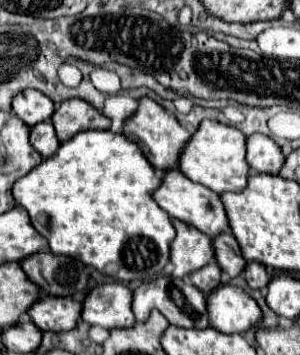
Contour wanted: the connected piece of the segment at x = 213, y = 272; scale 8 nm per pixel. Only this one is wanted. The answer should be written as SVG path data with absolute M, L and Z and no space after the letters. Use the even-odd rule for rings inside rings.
M211 261L207 267L199 269L195 275L189 275L189 281L205 295L209 295L213 289L217 289L221 285L221 267Z

